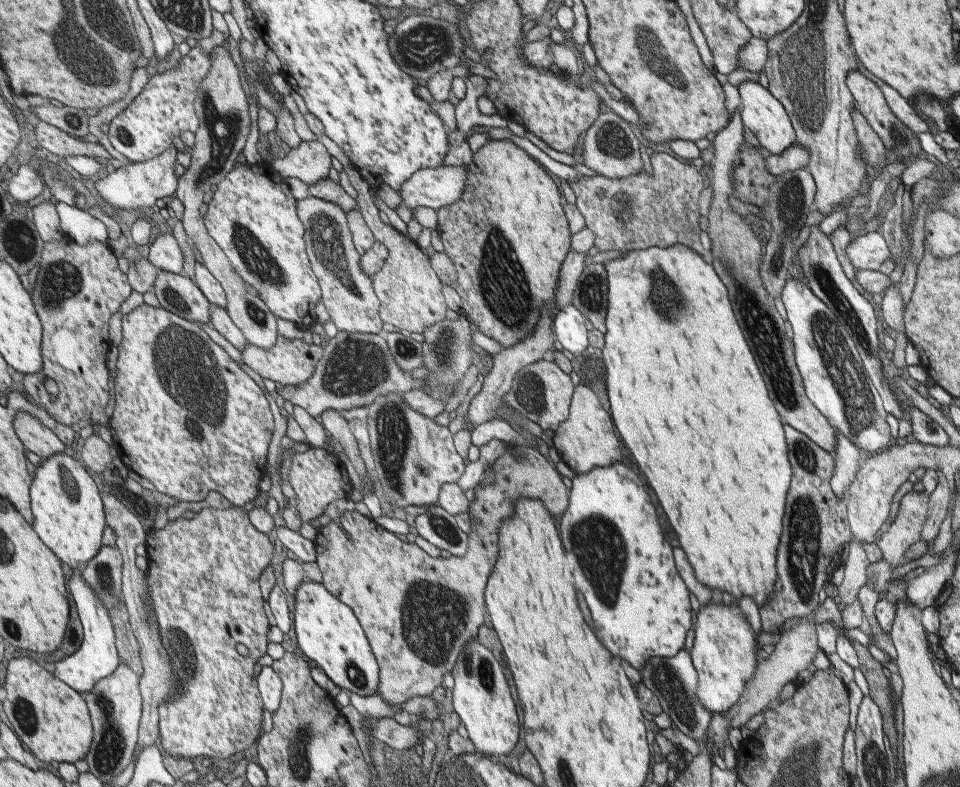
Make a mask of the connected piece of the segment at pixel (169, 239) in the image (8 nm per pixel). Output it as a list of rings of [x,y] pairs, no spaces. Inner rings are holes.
[[[172,234],[158,235],[150,245],[148,259],[163,271],[183,275],[185,256]]]

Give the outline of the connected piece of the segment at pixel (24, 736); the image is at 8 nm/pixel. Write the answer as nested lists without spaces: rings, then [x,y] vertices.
[[[15,658],[8,663],[4,687],[7,700],[3,710],[13,724],[12,729],[39,760],[76,763],[89,754],[94,741],[92,713],[77,689],[73,690],[31,658]]]

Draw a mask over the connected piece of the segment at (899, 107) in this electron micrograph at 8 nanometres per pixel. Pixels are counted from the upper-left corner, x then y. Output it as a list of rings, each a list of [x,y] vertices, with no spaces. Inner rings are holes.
[[[857,68],[857,72],[861,72],[865,78],[869,78],[871,82],[875,82],[881,92],[883,92],[884,99],[887,106],[891,109],[891,112],[909,129],[911,132],[924,133],[927,132],[927,125],[925,122],[915,113],[915,110],[907,104],[905,98],[901,98],[891,86],[883,84],[881,80],[877,80],[873,74],[869,74],[865,68]]]

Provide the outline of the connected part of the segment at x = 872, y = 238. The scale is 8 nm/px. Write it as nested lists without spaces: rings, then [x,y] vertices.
[[[877,230],[857,235],[846,246],[846,255],[855,270],[878,270],[882,262],[892,258]]]

